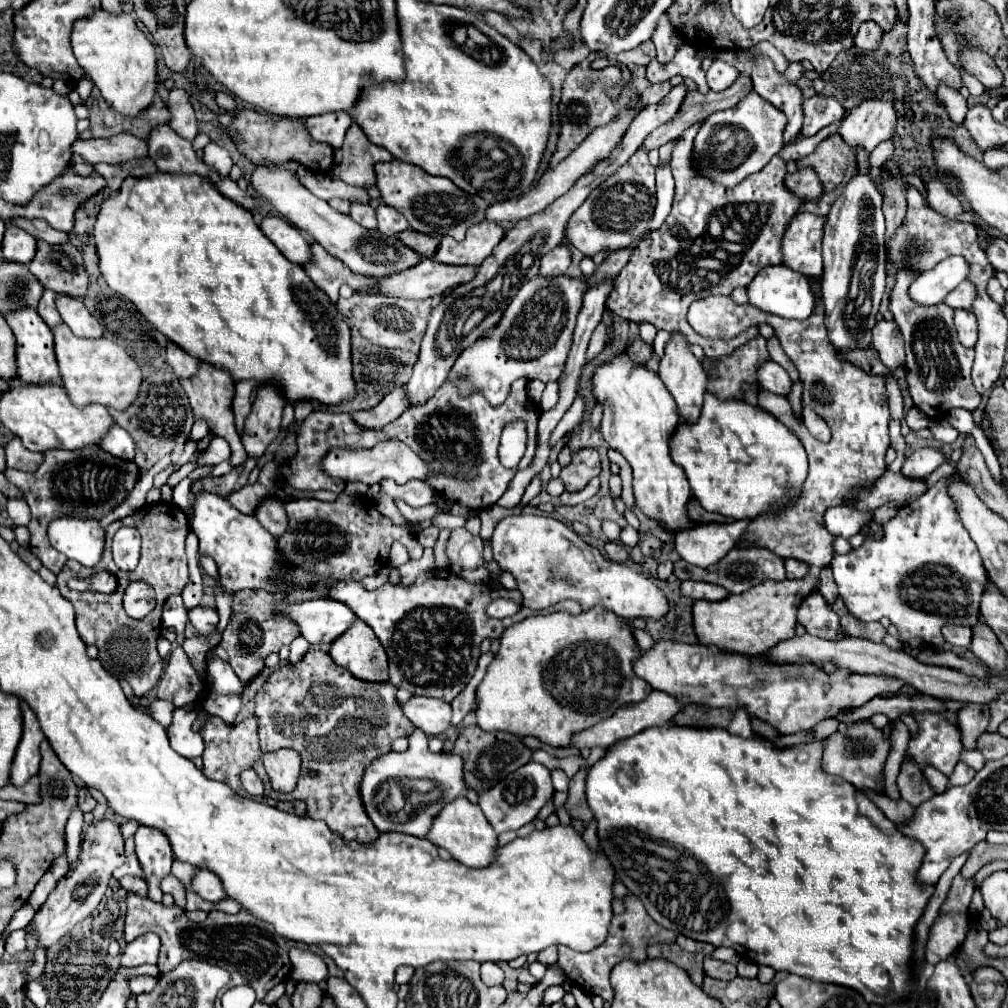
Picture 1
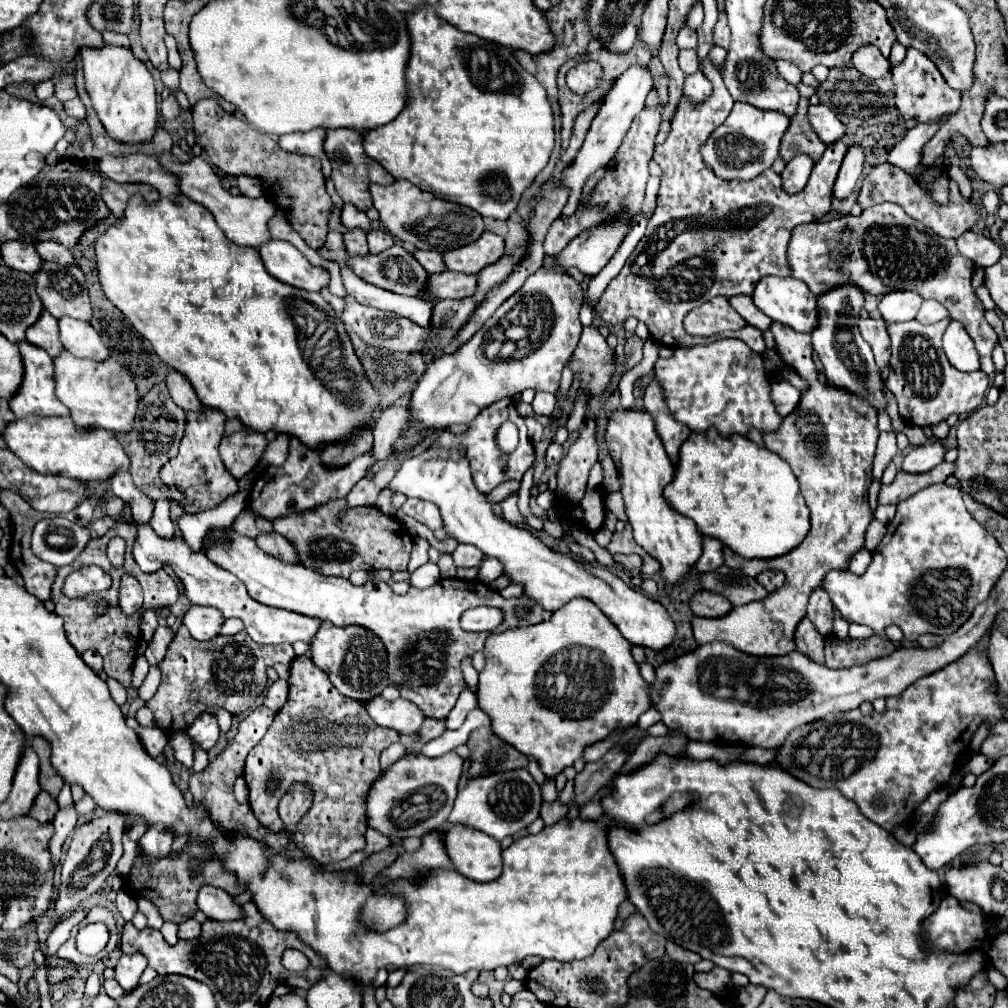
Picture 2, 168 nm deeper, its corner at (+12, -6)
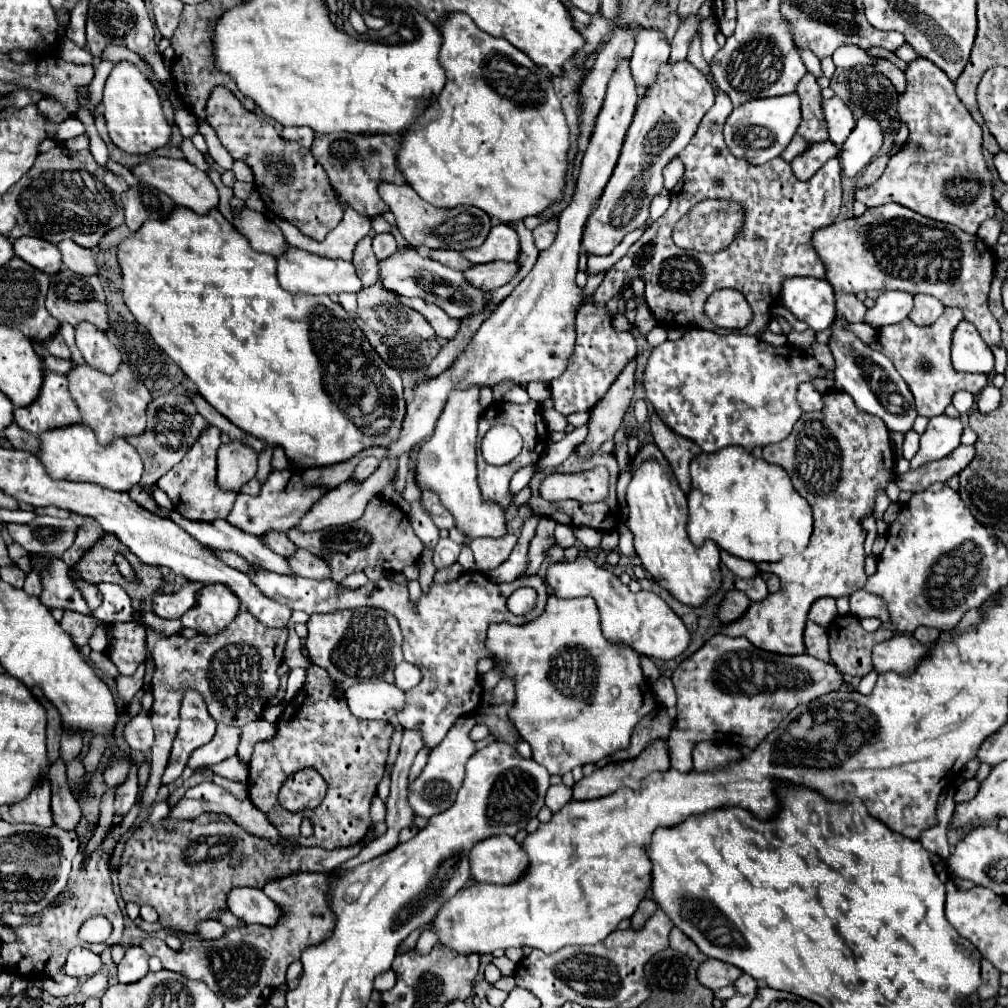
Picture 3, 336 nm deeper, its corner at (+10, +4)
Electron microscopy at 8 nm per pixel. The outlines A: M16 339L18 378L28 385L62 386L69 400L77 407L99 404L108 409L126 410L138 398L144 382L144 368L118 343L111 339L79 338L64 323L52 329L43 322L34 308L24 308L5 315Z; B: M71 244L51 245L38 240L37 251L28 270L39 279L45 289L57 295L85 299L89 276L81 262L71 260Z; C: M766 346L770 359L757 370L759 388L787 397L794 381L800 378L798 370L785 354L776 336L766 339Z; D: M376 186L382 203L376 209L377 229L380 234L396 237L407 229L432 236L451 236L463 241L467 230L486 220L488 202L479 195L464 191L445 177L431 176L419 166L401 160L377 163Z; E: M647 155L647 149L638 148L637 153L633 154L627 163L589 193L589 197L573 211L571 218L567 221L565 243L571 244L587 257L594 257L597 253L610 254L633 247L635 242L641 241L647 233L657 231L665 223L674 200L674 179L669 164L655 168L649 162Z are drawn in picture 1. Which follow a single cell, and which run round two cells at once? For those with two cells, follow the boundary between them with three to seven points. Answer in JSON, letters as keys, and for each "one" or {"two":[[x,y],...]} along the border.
{"A":{"two":[[52,329],[55,361],[64,386]]},"B":"one","C":{"two":[[769,359],[776,361],[793,381]]},"D":{"two":[[382,203],[391,205],[396,209],[406,219],[410,228]]},"E":{"two":[[656,168],[656,203],[648,221],[647,232]]}}

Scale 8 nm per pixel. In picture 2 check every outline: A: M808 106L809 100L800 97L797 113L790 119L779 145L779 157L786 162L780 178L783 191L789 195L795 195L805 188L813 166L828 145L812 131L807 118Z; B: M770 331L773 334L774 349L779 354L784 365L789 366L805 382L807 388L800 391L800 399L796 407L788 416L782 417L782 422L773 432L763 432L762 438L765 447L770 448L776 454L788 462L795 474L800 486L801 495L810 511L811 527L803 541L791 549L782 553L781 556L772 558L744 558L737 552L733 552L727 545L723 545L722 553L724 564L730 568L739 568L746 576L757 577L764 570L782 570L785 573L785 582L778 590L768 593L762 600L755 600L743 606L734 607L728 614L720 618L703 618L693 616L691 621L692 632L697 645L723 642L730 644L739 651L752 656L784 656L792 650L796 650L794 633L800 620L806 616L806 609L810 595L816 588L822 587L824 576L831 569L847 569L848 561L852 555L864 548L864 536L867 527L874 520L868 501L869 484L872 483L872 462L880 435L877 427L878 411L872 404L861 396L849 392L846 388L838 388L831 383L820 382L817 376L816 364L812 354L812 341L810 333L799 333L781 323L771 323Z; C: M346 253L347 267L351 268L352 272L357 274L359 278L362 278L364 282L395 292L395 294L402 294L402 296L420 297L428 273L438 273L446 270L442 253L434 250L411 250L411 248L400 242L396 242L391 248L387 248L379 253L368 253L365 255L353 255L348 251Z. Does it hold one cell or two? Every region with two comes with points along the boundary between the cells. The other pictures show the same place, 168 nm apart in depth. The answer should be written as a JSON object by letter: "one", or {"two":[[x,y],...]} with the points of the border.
{"A":{"two":[[816,162],[805,153],[800,153],[786,163]]},"B":"one","C":{"two":[[412,250],[412,256],[428,272]]}}

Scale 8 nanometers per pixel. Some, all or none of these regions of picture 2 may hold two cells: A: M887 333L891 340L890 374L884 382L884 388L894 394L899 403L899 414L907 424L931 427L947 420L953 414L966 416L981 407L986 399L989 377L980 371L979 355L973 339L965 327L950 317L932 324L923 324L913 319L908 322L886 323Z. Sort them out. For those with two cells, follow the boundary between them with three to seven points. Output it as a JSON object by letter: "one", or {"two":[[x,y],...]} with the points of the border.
{"A":{"two":[[951,319],[941,337],[941,346],[946,358],[961,371],[979,371]]}}

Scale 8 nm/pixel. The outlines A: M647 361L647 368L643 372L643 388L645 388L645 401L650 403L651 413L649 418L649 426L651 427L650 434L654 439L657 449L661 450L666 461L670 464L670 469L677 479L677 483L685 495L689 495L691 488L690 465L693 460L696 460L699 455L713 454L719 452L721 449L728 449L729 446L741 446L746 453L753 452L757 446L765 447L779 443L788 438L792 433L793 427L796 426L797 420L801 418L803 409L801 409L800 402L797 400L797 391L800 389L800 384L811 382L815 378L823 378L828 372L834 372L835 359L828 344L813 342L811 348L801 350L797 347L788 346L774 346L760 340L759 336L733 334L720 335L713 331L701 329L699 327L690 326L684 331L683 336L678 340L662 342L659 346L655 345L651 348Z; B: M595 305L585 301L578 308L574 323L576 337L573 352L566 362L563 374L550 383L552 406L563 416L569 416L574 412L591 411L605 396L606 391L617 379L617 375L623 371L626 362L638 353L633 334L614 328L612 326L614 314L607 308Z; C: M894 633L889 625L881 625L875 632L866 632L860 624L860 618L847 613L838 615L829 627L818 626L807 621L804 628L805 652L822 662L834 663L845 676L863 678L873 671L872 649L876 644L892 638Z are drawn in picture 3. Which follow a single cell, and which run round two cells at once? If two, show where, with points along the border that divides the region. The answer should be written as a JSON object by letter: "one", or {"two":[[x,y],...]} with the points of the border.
{"A":{"two":[[651,411],[653,410],[675,433],[691,440],[702,452]]},"B":"one","C":{"two":[[827,628],[825,630],[827,634],[827,647],[833,662]]}}

